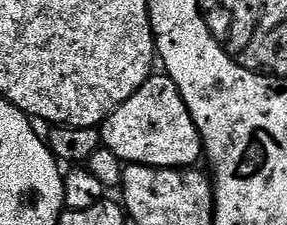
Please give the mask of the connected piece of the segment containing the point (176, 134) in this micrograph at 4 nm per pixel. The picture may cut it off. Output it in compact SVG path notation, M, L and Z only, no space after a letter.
M151 75L148 80L143 83L141 87L138 88L133 95L129 97L124 104L122 104L122 106L120 106L119 109L117 109L117 111L110 114L110 116L102 122L100 132L102 135L102 145L114 152L124 163L129 163L131 165L150 165L153 169L188 169L197 166L199 164L197 161L199 160L201 162L204 157L202 140L198 134L196 123L192 123L192 115L184 103L184 99L180 95L180 91L176 87L176 83L172 83L172 79L165 75L159 75L159 77L158 75Z

